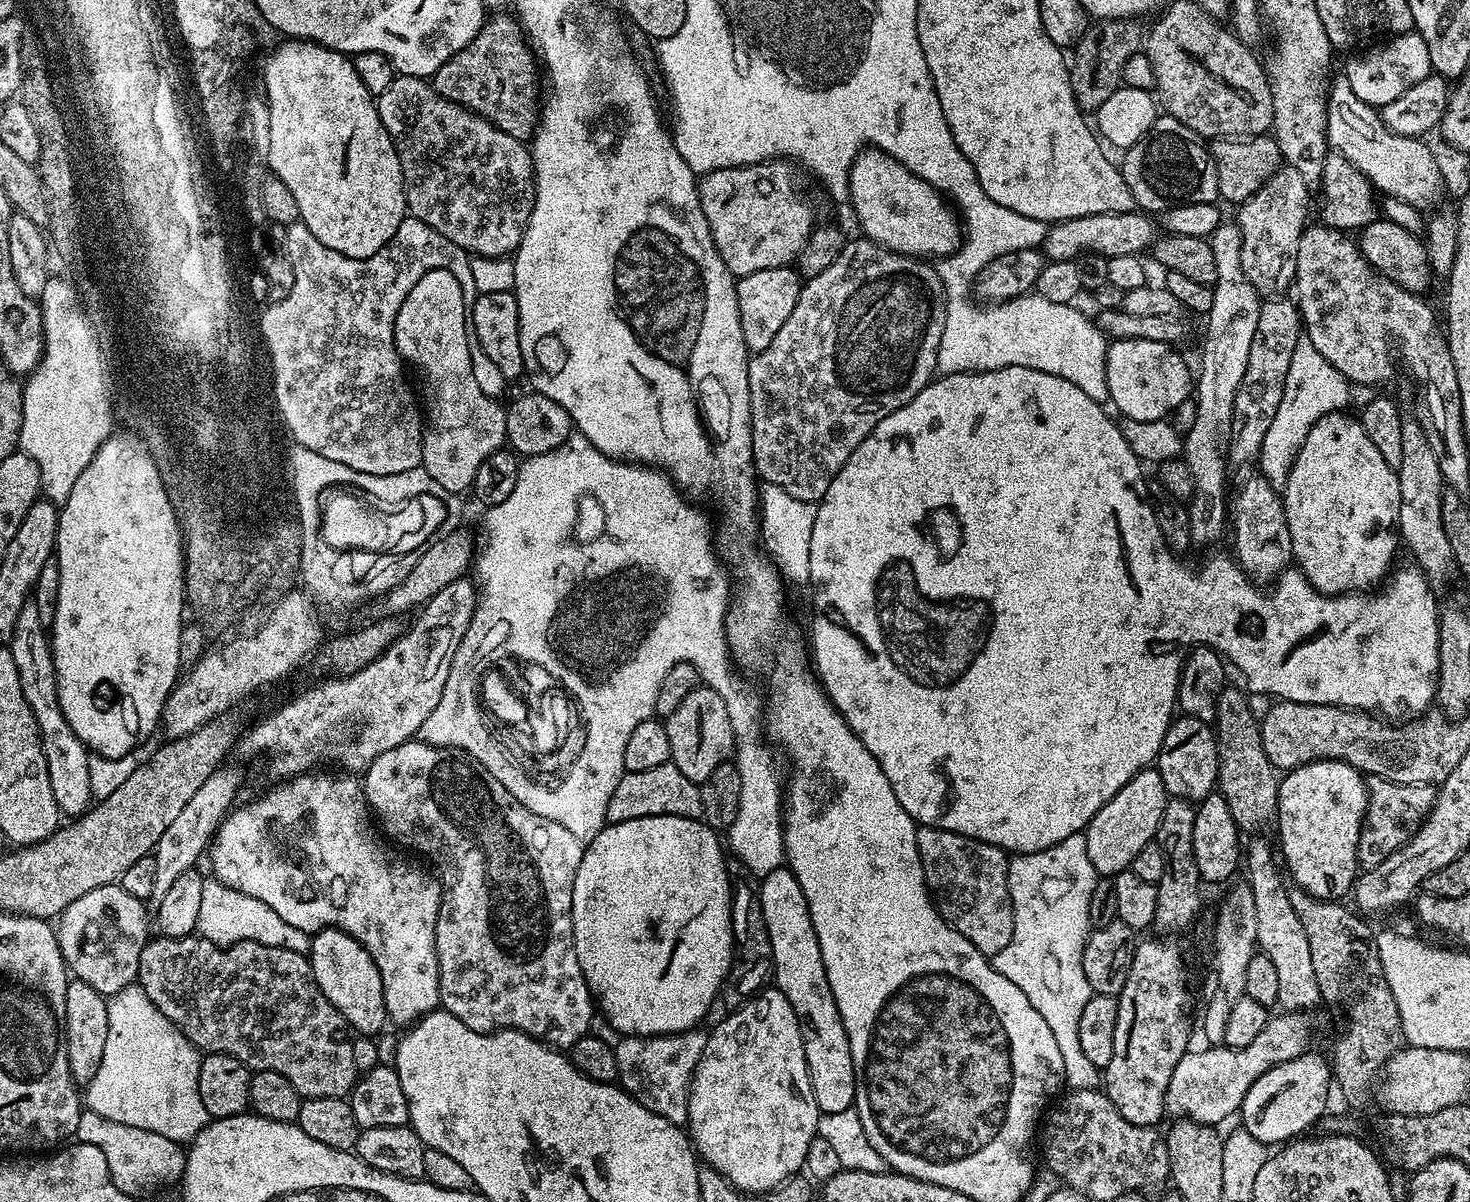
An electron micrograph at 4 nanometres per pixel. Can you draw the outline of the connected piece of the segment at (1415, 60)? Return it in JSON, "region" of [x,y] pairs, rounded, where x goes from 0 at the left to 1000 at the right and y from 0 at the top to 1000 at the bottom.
{"region":[[[963,25],[942,32],[931,42],[928,47],[922,47],[913,57],[913,62],[918,68],[918,75],[921,75],[927,85],[933,87],[937,92],[940,91],[943,86],[954,82],[956,75],[975,61],[973,42]]]}

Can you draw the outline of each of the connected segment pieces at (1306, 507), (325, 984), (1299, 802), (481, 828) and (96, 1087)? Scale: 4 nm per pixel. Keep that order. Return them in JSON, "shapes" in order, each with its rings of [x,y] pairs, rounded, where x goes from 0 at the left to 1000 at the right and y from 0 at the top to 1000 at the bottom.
{"shapes":[[[[914,341],[906,343],[893,354],[872,407],[880,467],[887,480],[903,496],[931,491],[938,487],[948,475],[947,465],[951,453],[952,397],[950,390],[946,389],[943,381],[937,378],[937,371],[932,368],[924,349],[916,344]]],[[[220,772],[211,782],[211,798],[214,817],[224,830],[224,834],[234,845],[240,859],[255,863],[256,859],[265,851],[263,834],[260,827],[260,810],[250,791],[238,777],[229,772]]],[[[895,632],[890,636],[886,636],[882,639],[878,640],[871,648],[871,651],[871,660],[869,661],[869,671],[868,671],[868,682],[869,686],[871,686],[871,705],[870,708],[872,710],[873,718],[875,720],[876,718],[876,725],[878,726],[879,725],[879,729],[882,736],[886,739],[887,741],[890,742],[892,745],[895,745],[898,749],[907,749],[911,750],[912,745],[914,745],[920,741],[921,736],[922,735],[922,730],[924,728],[924,716],[922,711],[924,710],[924,697],[925,696],[925,689],[928,686],[928,675],[931,670],[931,654],[929,646],[924,642],[921,637],[918,637],[916,634],[912,632]]],[[[281,614],[273,621],[268,621],[268,624],[263,624],[263,627],[257,627],[254,634],[246,642],[248,665],[250,666],[255,685],[260,690],[261,695],[270,703],[282,705],[302,720],[308,718],[307,742],[301,743],[298,767],[295,774],[295,784],[299,811],[299,838],[303,842],[309,844],[312,850],[314,850],[323,859],[336,859],[344,855],[350,855],[352,859],[357,859],[364,862],[371,869],[379,873],[386,874],[393,864],[401,861],[402,847],[404,844],[403,826],[400,824],[400,818],[396,810],[396,804],[393,804],[393,794],[389,783],[389,741],[390,740],[390,727],[393,724],[393,717],[396,717],[398,703],[385,687],[380,684],[374,684],[374,681],[369,681],[363,677],[363,674],[358,674],[358,671],[350,667],[350,663],[333,641],[328,637],[328,634],[322,632],[313,622],[297,622],[287,615]]],[[[95,818],[90,819],[88,822],[80,824],[80,827],[73,829],[73,834],[73,856],[72,857],[72,874],[69,874],[69,887],[67,887],[67,894],[64,894],[63,899],[59,903],[59,924],[69,927],[71,930],[75,930],[76,933],[84,933],[86,937],[97,937],[97,940],[105,940],[105,943],[110,943],[112,946],[116,947],[119,952],[127,953],[141,936],[143,931],[140,920],[137,918],[137,910],[128,912],[128,871],[130,870],[130,867],[126,864],[124,857],[120,854],[118,850],[116,850],[116,847],[113,847],[110,844],[110,840],[107,840],[107,837],[105,837],[105,834],[102,834],[102,830],[95,823]]]]}

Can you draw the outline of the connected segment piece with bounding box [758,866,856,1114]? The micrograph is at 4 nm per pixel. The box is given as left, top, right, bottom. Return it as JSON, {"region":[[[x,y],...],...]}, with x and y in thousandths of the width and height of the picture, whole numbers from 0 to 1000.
{"region":[[[535,720],[521,727],[516,738],[521,774],[524,777],[527,819],[535,827],[544,851],[554,917],[559,926],[570,927],[582,917],[581,880],[578,880],[576,854],[573,854],[573,844],[570,844],[570,834],[567,834],[567,824],[565,824],[565,814],[562,814],[562,804],[559,800],[556,777],[554,777],[554,767],[551,767],[548,744],[546,744],[543,730]]]}

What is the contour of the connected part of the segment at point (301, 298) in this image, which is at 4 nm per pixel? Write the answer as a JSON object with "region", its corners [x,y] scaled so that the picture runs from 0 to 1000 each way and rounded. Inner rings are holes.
{"region":[[[276,181],[273,185],[268,198],[265,198],[263,205],[257,208],[257,211],[248,216],[235,215],[233,211],[230,211],[230,208],[224,208],[224,205],[219,205],[219,201],[216,201],[216,198],[214,198],[214,195],[211,195],[210,189],[203,185],[194,189],[192,195],[193,195],[192,205],[200,225],[200,238],[197,241],[197,245],[195,245],[195,248],[192,248],[192,251],[182,254],[178,259],[180,260],[177,263],[176,276],[177,275],[179,279],[178,286],[181,288],[185,286],[185,296],[188,296],[188,319],[184,322],[184,325],[188,329],[187,342],[192,347],[195,347],[195,351],[198,354],[195,362],[199,366],[201,365],[201,369],[203,372],[214,374],[214,378],[219,378],[219,381],[224,381],[226,384],[233,384],[234,388],[238,388],[239,391],[244,391],[248,394],[257,394],[258,396],[273,394],[276,391],[286,389],[287,364],[288,364],[287,339],[284,335],[284,327],[283,329],[280,327],[280,323],[278,320],[277,314],[275,314],[276,304],[269,293],[268,268],[271,265],[271,258],[273,255],[276,245],[279,245],[279,241],[282,241],[282,235],[284,235],[284,231],[287,231],[287,228],[290,228],[293,225],[306,225],[306,228],[309,228],[309,231],[312,231],[312,238],[314,238],[314,241],[317,245],[323,244],[324,239],[321,230],[321,218],[319,210],[316,210],[315,206],[309,205],[309,201],[301,198],[301,195],[298,195],[298,191],[290,188],[286,183],[280,181]]]}

